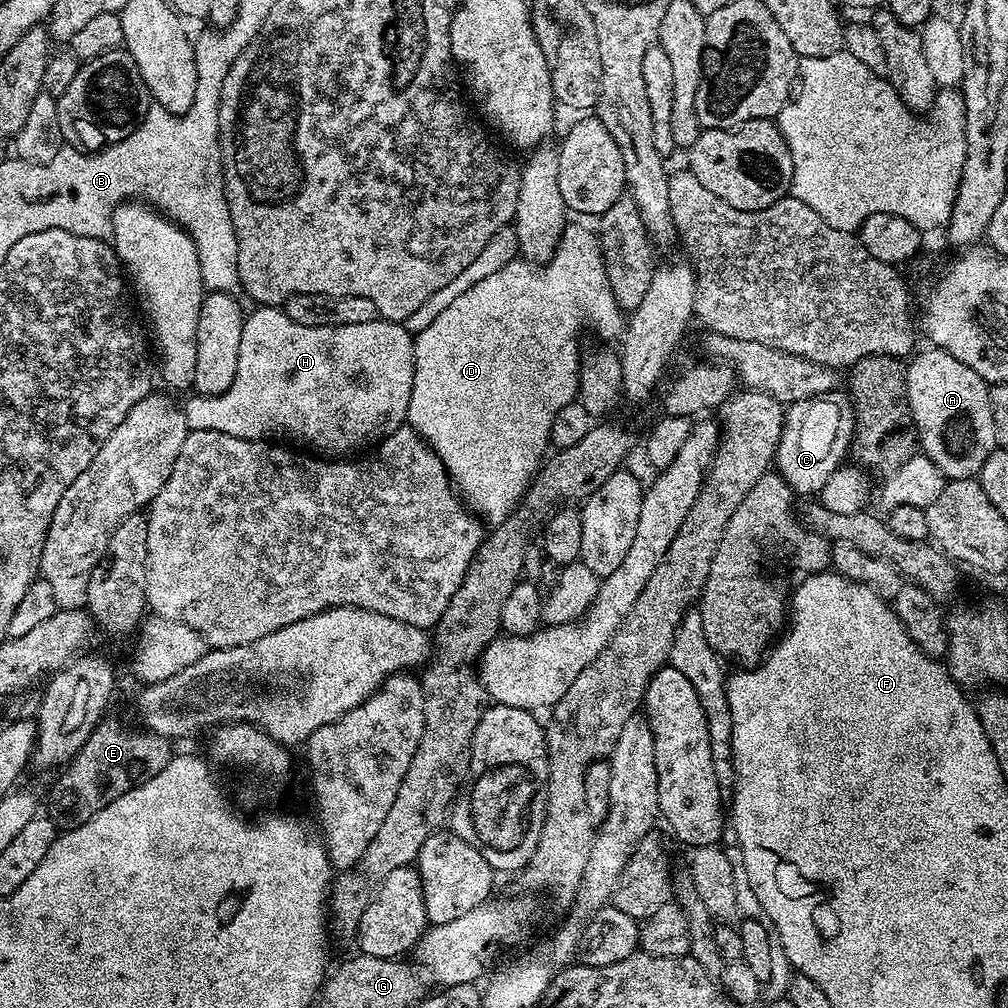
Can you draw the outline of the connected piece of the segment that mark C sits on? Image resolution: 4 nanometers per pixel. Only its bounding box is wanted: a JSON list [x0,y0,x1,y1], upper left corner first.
[774,390,856,497]

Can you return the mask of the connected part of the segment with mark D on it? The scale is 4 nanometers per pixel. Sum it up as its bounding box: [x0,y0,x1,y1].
[407,222,626,525]

